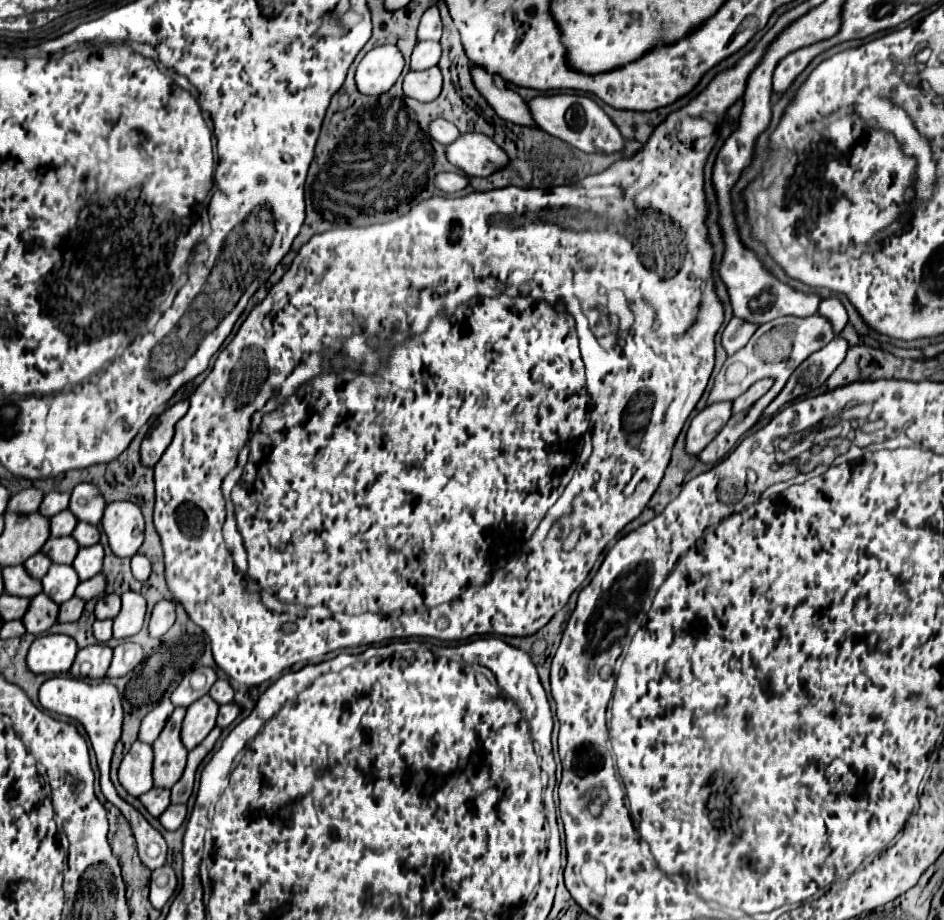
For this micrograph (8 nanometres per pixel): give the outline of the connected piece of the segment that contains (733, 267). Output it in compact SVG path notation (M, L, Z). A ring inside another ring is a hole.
M728 236L724 240L726 240L724 258L720 262L718 274L728 290L732 314L736 318L742 318L746 322L762 326L762 324L776 320L776 318L782 318L782 316L808 318L808 316L816 314L818 304L820 304L820 296L804 294L804 292L798 292L798 290L778 282L774 276L768 274L768 270L762 266L762 262L756 260L756 256L750 250L746 250L738 240L728 238Z

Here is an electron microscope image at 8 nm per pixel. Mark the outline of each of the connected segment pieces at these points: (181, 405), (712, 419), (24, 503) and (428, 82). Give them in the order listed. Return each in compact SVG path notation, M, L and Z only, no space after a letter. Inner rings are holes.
M178 402L170 410L162 412L158 420L152 424L150 434L142 440L140 446L140 458L144 466L152 468L160 460L160 456L164 454L164 450L168 448L174 436L174 424L186 414L186 410L188 410L188 402Z
M716 402L712 406L706 406L702 412L698 412L692 418L686 434L686 444L684 444L684 448L692 456L698 456L720 432L720 428L728 422L730 408L732 408L732 402Z
M22 490L14 494L8 500L8 510L6 512L16 512L16 514L32 514L38 510L44 494L40 490Z
M432 66L424 72L408 72L404 76L404 94L418 102L432 102L440 96L442 76L438 66Z

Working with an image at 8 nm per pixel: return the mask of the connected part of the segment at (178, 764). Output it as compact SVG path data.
M176 708L168 718L154 748L154 768L152 778L156 788L172 788L184 772L186 766L186 748L180 740L180 724L186 714L186 708Z

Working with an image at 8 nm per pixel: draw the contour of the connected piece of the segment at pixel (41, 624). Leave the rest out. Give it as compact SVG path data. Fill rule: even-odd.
M36 594L36 598L30 598L28 614L24 614L22 618L26 632L36 636L46 632L56 622L56 614L58 604L54 604L46 594Z

